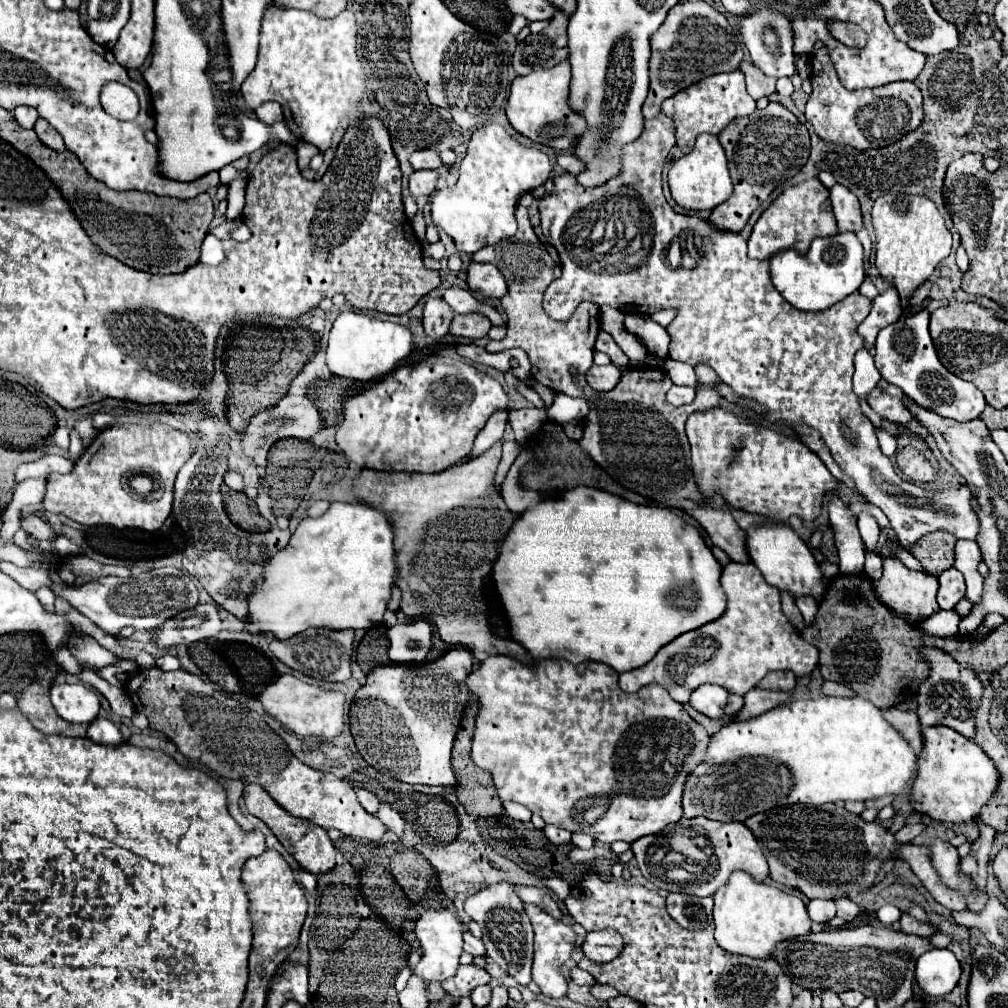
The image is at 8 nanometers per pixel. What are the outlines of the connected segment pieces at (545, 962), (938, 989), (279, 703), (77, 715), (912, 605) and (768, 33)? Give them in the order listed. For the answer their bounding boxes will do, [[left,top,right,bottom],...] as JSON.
[[525,903,575,997],[915,949,961,997],[259,675,345,741],[51,683,99,723],[875,559,939,619],[741,9,795,77]]

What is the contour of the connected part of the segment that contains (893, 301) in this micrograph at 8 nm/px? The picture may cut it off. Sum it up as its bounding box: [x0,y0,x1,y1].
[857,287,901,345]

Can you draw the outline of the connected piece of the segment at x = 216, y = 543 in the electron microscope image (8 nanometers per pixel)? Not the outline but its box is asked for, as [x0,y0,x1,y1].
[173,421,291,619]

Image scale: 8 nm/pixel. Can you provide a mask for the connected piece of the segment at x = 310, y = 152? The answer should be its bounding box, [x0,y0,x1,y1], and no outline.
[297,141,318,169]

